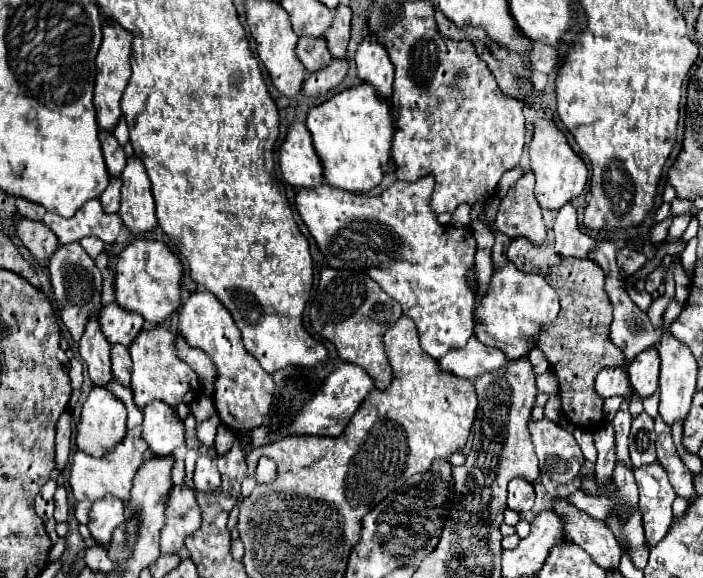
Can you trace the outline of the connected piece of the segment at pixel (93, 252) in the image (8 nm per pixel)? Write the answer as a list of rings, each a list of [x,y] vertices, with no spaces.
[[[88,235],[88,237],[80,239],[80,245],[82,245],[82,249],[84,249],[92,259],[96,259],[96,257],[104,251],[104,241],[96,239],[94,235]]]

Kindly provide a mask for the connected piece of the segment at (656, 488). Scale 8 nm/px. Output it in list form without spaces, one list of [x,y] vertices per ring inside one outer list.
[[[660,463],[644,465],[634,469],[636,483],[640,489],[640,513],[644,525],[644,539],[652,549],[672,525],[672,503],[676,493],[668,481],[668,475]]]

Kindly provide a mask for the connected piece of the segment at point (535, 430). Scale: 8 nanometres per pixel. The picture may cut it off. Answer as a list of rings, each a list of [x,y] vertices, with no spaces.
[[[546,417],[530,421],[528,429],[540,461],[540,479],[544,487],[550,483],[560,485],[574,481],[580,475],[584,455],[572,433]]]

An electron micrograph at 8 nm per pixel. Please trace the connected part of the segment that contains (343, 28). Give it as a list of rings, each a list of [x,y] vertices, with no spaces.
[[[340,1],[340,7],[336,7],[334,11],[332,27],[328,27],[328,31],[324,33],[324,39],[328,41],[328,51],[336,59],[346,57],[346,47],[350,39],[350,17],[352,11],[348,7],[348,1]]]

